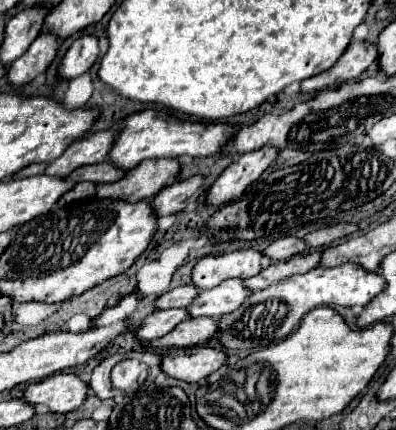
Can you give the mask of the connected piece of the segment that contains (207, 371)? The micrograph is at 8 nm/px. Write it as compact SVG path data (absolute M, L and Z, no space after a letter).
M209 346L169 348L163 356L163 372L191 384L205 382L227 362L227 358L227 352Z

